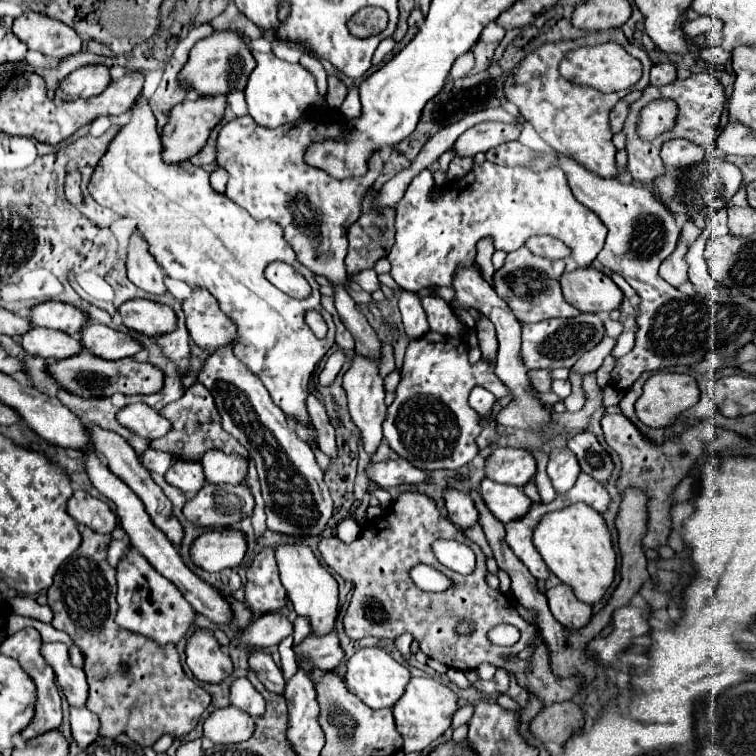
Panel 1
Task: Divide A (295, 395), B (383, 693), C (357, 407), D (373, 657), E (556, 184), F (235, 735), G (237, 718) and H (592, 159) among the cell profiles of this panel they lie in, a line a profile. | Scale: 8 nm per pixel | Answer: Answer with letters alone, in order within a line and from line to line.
A
B D
C
E
F G
H

